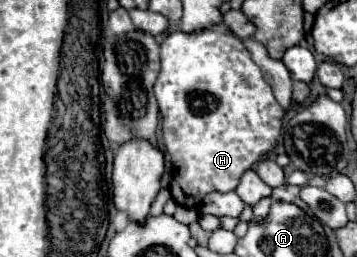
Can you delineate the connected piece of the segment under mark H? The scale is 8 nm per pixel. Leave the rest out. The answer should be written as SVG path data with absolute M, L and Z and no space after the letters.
M201 29L193 33L169 31L161 41L161 73L155 83L155 97L163 115L163 141L173 161L171 195L183 207L197 207L211 191L233 191L239 177L269 155L281 135L285 111L275 101L271 87L243 49L243 43L225 31Z

